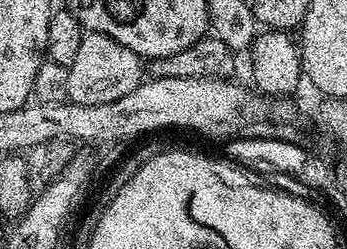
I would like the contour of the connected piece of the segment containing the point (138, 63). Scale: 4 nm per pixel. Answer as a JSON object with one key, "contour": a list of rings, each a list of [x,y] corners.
{"contour":[[[85,33],[75,55],[75,63],[68,65],[68,68],[68,100],[74,105],[98,105],[123,99],[123,95],[135,91],[135,87],[143,80],[142,58],[135,51],[123,47],[123,43],[115,43],[115,39],[102,33]]]}

